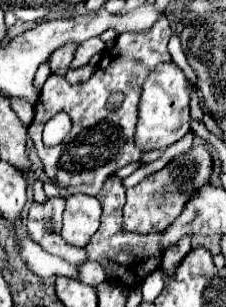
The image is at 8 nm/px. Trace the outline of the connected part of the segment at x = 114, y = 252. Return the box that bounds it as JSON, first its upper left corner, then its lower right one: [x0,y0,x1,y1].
[86,176,162,286]

